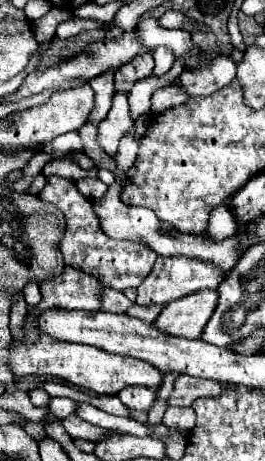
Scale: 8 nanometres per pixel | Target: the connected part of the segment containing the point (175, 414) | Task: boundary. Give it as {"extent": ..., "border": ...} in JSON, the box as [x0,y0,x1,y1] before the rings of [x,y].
{"extent":[162,407,195,431],"border":[[[168,407],[162,423],[173,427],[173,429],[191,431],[195,427],[195,411],[193,411],[193,407]]]}

